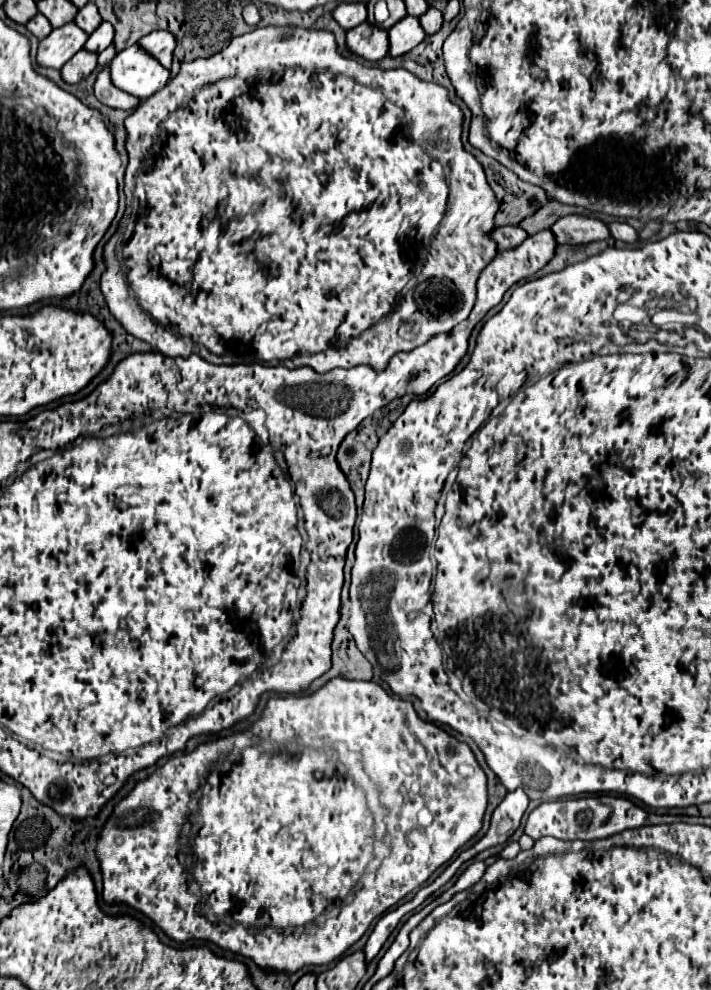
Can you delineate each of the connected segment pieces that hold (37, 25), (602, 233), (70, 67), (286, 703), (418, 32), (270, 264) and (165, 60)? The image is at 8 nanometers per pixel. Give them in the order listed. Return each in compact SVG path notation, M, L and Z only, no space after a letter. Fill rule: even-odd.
M38 12L28 24L26 24L26 28L38 38L38 40L42 40L42 38L46 38L50 32L52 32L52 26L50 26L50 22Z
M582 214L564 216L550 230L558 244L590 244L596 240L610 238L608 226L602 220Z
M80 50L76 56L72 56L64 68L60 70L62 80L68 84L78 84L82 78L86 78L96 68L96 56L88 54L86 50Z
M332 678L332 680L330 680L330 682L326 682L326 684L324 684L324 686L322 686L322 688L320 688L320 690L316 690L316 692L312 692L312 694L290 694L290 696L278 696L278 698L270 698L270 700L268 700L268 702L266 702L266 708L264 708L264 712L262 712L262 716L260 716L260 718L258 718L258 720L256 720L256 722L254 722L254 724L252 724L252 726L250 726L250 728L248 728L248 730L244 730L244 731L241 731L241 732L238 732L238 733L236 733L236 734L232 734L232 736L228 736L228 737L224 737L224 738L217 738L217 739L213 739L213 740L212 740L212 741L209 741L209 742L204 742L204 744L200 744L200 746L198 746L198 748L194 748L194 750L192 750L192 752L188 752L188 754L174 754L174 756L170 756L170 760L168 760L168 762L166 762L166 764L164 764L164 766L162 766L162 768L158 768L158 770L156 770L156 772L152 772L152 774L150 774L150 776L148 776L148 778L146 778L146 780L142 780L142 782L138 782L138 784L136 784L136 786L134 786L134 788L132 788L132 790L130 790L130 792L128 792L128 794L126 794L126 796L124 796L124 798L122 798L122 800L120 800L120 802L118 802L118 804L116 804L116 806L114 806L114 810L112 810L112 814L110 814L110 818L108 818L108 820L106 820L106 824L104 824L104 828L102 828L102 832L100 832L100 834L98 834L98 840L96 840L96 858L98 858L98 862L100 862L100 870L102 870L102 878L104 878L104 892L102 892L102 898L104 898L104 902L106 902L106 904L126 904L126 906L130 906L130 908L134 908L134 910L138 910L138 912L142 912L142 914L144 914L144 916L148 916L148 918L150 918L150 920L152 920L152 922L154 922L154 924L156 924L156 926L158 926L158 928L160 928L160 930L162 930L162 932L164 932L164 934L166 934L166 936L170 936L170 938L172 938L172 940L176 940L176 942L186 942L186 940L192 940L192 938L196 938L196 940L208 940L208 942L212 942L212 944L216 944L216 946L220 946L220 948L222 948L222 950L230 950L230 952L234 952L234 954L240 954L240 956L246 956L246 958L250 958L250 960L254 960L254 964L256 964L256 966L260 966L260 968L262 968L262 970L266 970L266 972L270 972L270 974L282 974L282 972L288 972L288 974L292 974L292 972L298 972L298 970L302 970L302 968L304 968L304 966L324 966L324 964L330 964L330 962L334 962L334 960L336 960L336 958L338 958L338 956L342 956L342 954L344 954L344 952L346 952L346 950L348 950L348 948L350 948L350 946L352 946L352 944L354 944L354 942L358 942L358 940L360 940L360 938L362 938L362 934L364 934L364 932L366 932L366 930L368 930L368 928L370 928L370 924L372 924L372 920L376 920L376 918L378 918L378 916L382 916L382 914L384 914L384 912L386 912L386 910L388 910L388 908L392 908L392 906L396 906L396 904L398 904L398 902L400 902L400 900L402 900L402 898L404 898L404 896L408 896L408 894L410 894L410 892L412 892L412 890L416 890L416 888L420 888L420 886L422 886L422 884L424 884L424 882L426 882L426 880L428 880L428 878L430 878L430 876L432 876L432 874L434 874L434 872L436 872L436 868L440 868L440 866L442 866L442 864L446 864L446 862L448 862L448 860L450 860L450 858L452 858L452 856L454 856L454 852L456 852L456 850L458 850L458 848L462 848L462 846L464 846L464 844L466 844L466 842L468 842L468 840L470 840L470 838L474 838L474 836L476 836L476 834L478 834L478 832L480 832L480 828L482 828L482 820L484 820L484 812L486 812L486 806L488 806L488 790L486 790L486 774L484 774L484 770L482 770L482 768L480 768L480 764L478 764L478 760L476 760L476 756L474 756L474 752L472 752L472 750L470 750L470 746L468 746L468 744L464 744L464 742L458 742L458 740L456 740L456 738L454 738L454 736L450 736L450 734L448 734L448 732L446 732L446 730L442 730L442 728L438 728L438 726L434 726L434 724L432 724L432 722L426 722L426 720L422 720L422 718L420 718L420 716L418 716L418 714L416 714L416 710L414 710L414 706L412 706L412 702L408 702L408 700L402 700L402 698L394 698L394 696L392 696L392 694L388 694L388 692L386 692L386 690L384 690L384 688L382 688L382 686L380 686L380 684L376 684L376 682L364 682L364 680L346 680L346 678ZM326 749L336 749L336 750L337 750L337 751L336 751L336 756L338 756L338 760L337 760L337 761L336 761L336 763L337 763L337 764L336 764L336 765L337 765L337 769L338 769L338 770L339 770L339 771L343 771L343 773L347 773L347 774L348 774L348 775L350 775L350 776L351 776L351 778L352 778L352 779L353 779L353 781L354 781L354 784L355 784L355 786L354 786L354 784L352 784L352 780L350 780L350 778L346 778L346 776L340 776L340 774L338 774L338 772L336 772L336 766L330 766L330 762L326 762L326 754L328 754L328 752L326 752ZM204 772L208 772L208 774L206 774L206 784L204 784L204 786L202 786L202 788L200 788L200 792L202 792L202 796L200 796L200 800L198 800L198 810L196 810L196 812L194 812L194 814L192 814L192 818L190 818L190 820L192 820L192 830L194 830L194 848L192 848L192 856L194 856L194 860L196 860L196 868L192 868L192 878L194 878L194 882L196 882L196 884L198 884L198 886L200 886L200 890L202 890L202 902L204 902L204 904L206 904L206 906L208 906L208 908L210 908L210 910L212 910L212 914L214 914L214 916L232 916L232 920L234 920L234 922L236 922L236 924L222 924L222 926L218 926L218 924L210 924L210 922L208 922L208 918L206 918L206 916L204 916L204 914L202 914L202 912L200 912L200 900L198 900L198 896L194 896L194 894L190 894L190 892L188 892L188 890L186 890L186 874L184 874L184 872L182 872L182 862L184 862L184 856L186 856L186 854L184 854L184 852L182 852L182 846L180 846L180 844L178 844L178 842L176 842L176 838L178 838L178 834L180 834L180 830L182 830L182 824L184 824L184 810L186 810L186 808L188 808L188 802L190 802L190 796L192 796L192 794L194 794L194 792L196 792L196 790L198 790L198 778L202 778L202 776L204 776ZM379 790L382 790L382 802L384 802L384 804L386 804L386 806L388 806L388 808L390 808L390 814L388 814L388 818L386 818L386 824L388 824L388 836L386 836L386 842L388 842L388 844L390 844L390 846L392 846L392 854L390 854L390 848L389 848L389 847L387 847L387 846L386 846L386 845L385 845L385 843L384 843L384 841L383 841L383 838L384 838L384 837L385 837L385 835L386 835L386 833L387 833L387 830L386 830L386 825L385 825L385 823L384 823L384 818L385 818L385 816L386 816L386 814L387 814L387 812L388 812L388 811L387 811L387 809L385 809L385 808L383 808L383 807L382 807L382 806L381 806L381 804L380 804L380 800L379 800ZM422 808L426 808L426 810L428 810L428 812L430 812L430 814L432 814L432 824L428 824L428 826L422 826L422 824L420 824L420 822L418 822L418 812L420 812L420 810L422 810ZM364 870L366 870L366 874L365 874L365 876L364 876L364 879L374 879L374 877L375 877L375 872L376 872L376 871L377 871L377 870L378 870L378 872L376 872L376 880L374 880L374 882L372 882L372 884L368 884L368 886L366 886L366 888L362 888L362 890L358 890L358 892L356 892L356 898L354 898L354 900L352 900L352 904L348 904L348 906L346 906L346 908L344 908L344 910L342 910L342 914L340 914L340 916L336 916L336 918L328 918L328 920L326 920L326 922L324 922L324 924L322 924L322 926L320 926L320 924L316 924L316 926L314 926L314 922L316 922L316 920L318 920L318 918L320 918L320 914L322 914L322 912L324 912L324 910L326 910L326 908L328 908L328 906L332 906L332 904L336 904L336 902L344 902L344 900L346 900L346 898L348 898L348 894L350 894L350 892L354 892L354 890L356 890L356 886L358 886L358 882L360 882L360 876L362 876L362 874L364 874ZM240 924L242 924L242 926L246 926L246 928L250 928L250 930L262 930L262 928L266 928L266 926L274 926L274 928L278 928L278 930L288 930L288 928L298 928L298 926L302 926L302 928L312 928L312 926L314 926L314 928L312 928L312 930L296 930L296 932L294 932L294 930L292 930L292 934L284 934L284 936L282 936L282 934L276 934L276 930L264 930L264 934L256 934L256 938L252 938L252 934L248 934L248 930L240 930Z
M406 16L400 22L396 22L390 30L390 56L402 56L410 52L414 46L418 46L424 38L426 32L420 26L420 20L416 16Z
M266 26L266 28L256 28L256 30L252 30L252 32L248 32L248 34L244 34L244 36L238 36L238 38L234 38L224 50L220 50L218 54L214 54L214 56L208 56L208 58L196 58L196 60L192 60L192 62L184 62L182 66L180 66L180 72L174 76L174 78L170 78L168 80L168 84L162 88L162 90L158 90L156 94L152 94L150 98L146 98L146 100L142 100L140 104L138 104L138 108L126 118L126 122L124 122L124 126L126 126L126 150L128 150L128 170L134 170L134 168L138 168L140 166L140 170L136 170L136 174L132 174L132 178L136 178L136 184L134 184L134 200L136 200L136 204L132 206L132 212L130 212L130 220L128 220L128 228L126 230L132 230L132 236L122 244L122 248L120 248L120 258L116 257L115 248L119 247L118 243L121 243L122 240L122 233L117 232L112 236L109 240L109 248L104 247L104 257L106 260L106 272L104 272L101 276L100 280L100 288L102 292L104 292L104 296L106 296L106 304L108 304L108 308L110 308L110 312L120 320L120 324L126 328L126 332L128 334L132 334L134 338L140 338L140 340L144 340L144 342L148 342L150 346L152 346L152 350L156 350L156 352L160 352L160 354L164 354L164 356L170 356L170 358L176 358L176 356L182 356L182 358L188 358L190 354L198 354L200 358L204 358L206 362L210 362L210 364L264 364L264 366L288 366L288 368L298 368L298 366L310 366L312 370L316 370L318 374L324 374L324 372L328 372L328 370L332 370L332 368L354 368L354 366L360 366L360 364L366 364L366 366L370 366L370 368L374 368L374 370L378 370L378 372L382 372L386 366L388 366L388 360L394 356L394 354L398 354L398 352L408 352L408 350L414 350L416 346L422 346L422 344L426 344L430 338L434 338L434 336L438 336L438 334L450 334L452 330L454 330L454 326L458 326L460 322L464 322L464 318L468 318L470 316L470 312L472 312L472 308L474 308L474 302L476 302L476 282L478 282L478 276L480 276L480 272L488 266L488 262L496 256L496 242L492 242L492 238L490 238L490 234L492 234L492 230L496 228L496 224L494 224L494 216L496 216L496 212L500 210L500 202L498 202L498 198L496 198L496 194L494 194L494 190L490 188L490 184L488 184L488 180L486 180L486 174L484 174L484 166L476 160L476 156L474 154L470 154L470 152L466 152L464 150L464 144L462 144L462 124L464 124L464 114L462 114L462 110L456 106L456 104L452 104L450 100L448 100L448 90L446 88L442 88L442 86L438 86L438 84L432 84L432 82L424 82L424 80L420 80L420 78L416 78L412 72L408 72L408 70L404 70L404 68L394 68L394 70L382 70L382 68L370 68L370 66L364 66L364 64L360 64L360 62L356 62L356 60L350 60L350 58L344 58L340 52L338 52L338 46L336 46L336 38L334 38L334 34L332 32L328 32L328 30L316 30L316 28L302 28L302 26ZM408 108L414 108L416 112L410 116L408 114ZM432 156L436 156L436 158L440 158L440 162L448 162L450 164L450 168L452 168L452 198L448 198L448 194L450 194L450 188L448 188L448 176L450 176L450 170L446 170L436 158L432 158Z
M156 30L156 32L140 38L138 46L142 50L146 50L152 58L156 58L164 68L170 68L172 52L174 52L174 46L176 46L176 40L174 40L174 36L170 32Z

